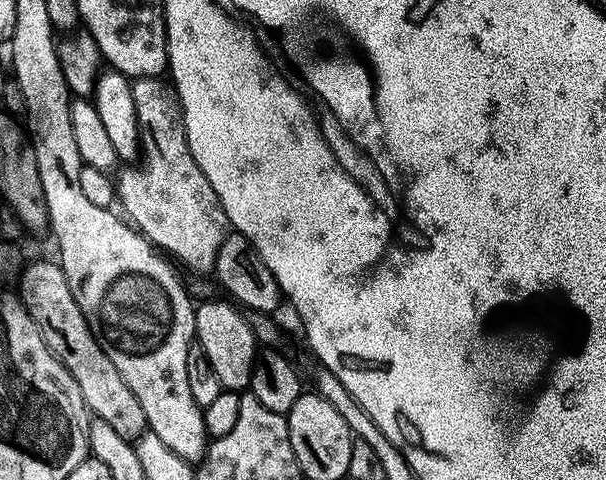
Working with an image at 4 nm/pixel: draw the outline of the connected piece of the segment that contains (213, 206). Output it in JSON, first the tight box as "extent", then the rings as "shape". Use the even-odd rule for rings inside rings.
{"extent":[115,77,231,274],"shape":[[[158,77],[132,80],[131,94],[137,114],[139,147],[143,152],[143,158],[140,160],[141,167],[126,166],[129,168],[121,176],[116,176],[115,195],[119,200],[119,207],[121,203],[120,210],[154,247],[174,260],[179,259],[187,268],[197,273],[212,274],[217,254],[225,246],[225,236],[230,234],[231,224],[225,215],[223,205],[217,199],[215,189],[211,189],[207,177],[198,169],[191,157],[185,136],[181,101],[177,98],[177,92],[164,78]]]}

